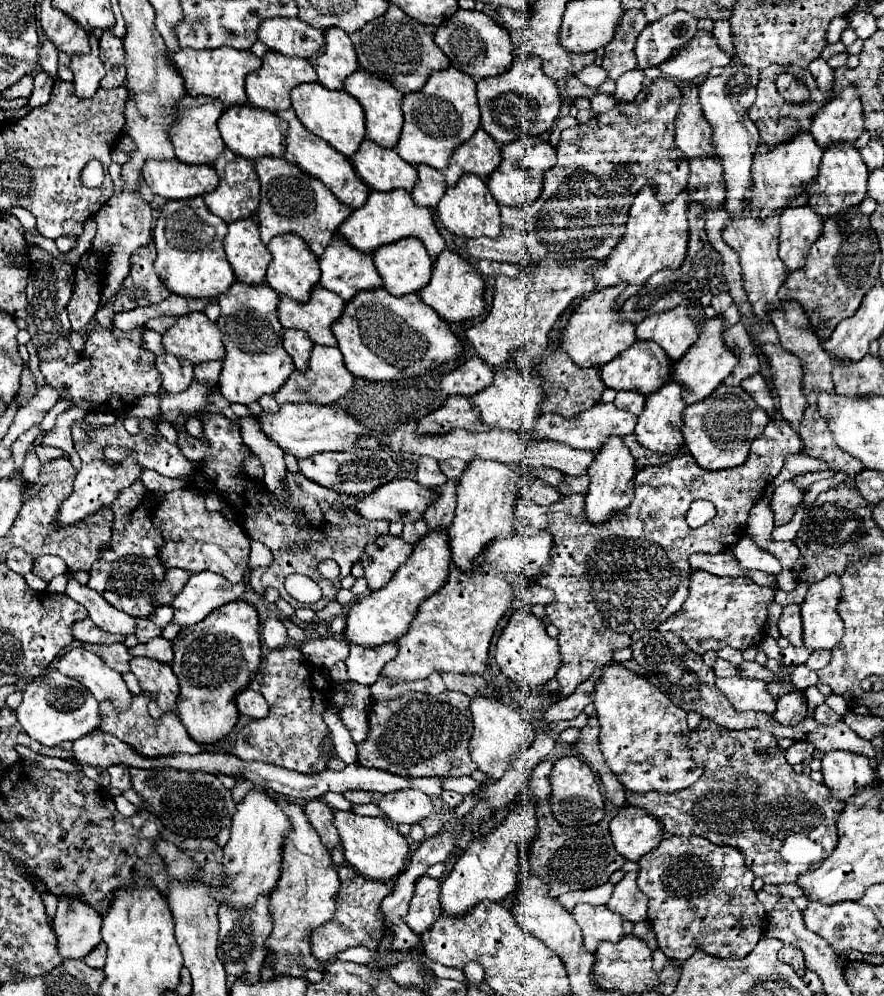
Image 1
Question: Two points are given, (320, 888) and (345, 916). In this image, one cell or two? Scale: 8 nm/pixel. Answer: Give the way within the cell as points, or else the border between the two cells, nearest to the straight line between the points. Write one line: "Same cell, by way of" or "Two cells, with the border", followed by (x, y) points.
Two cells, with the border (324, 965), (313, 956), (311, 944), (314, 933), (327, 922), (330, 922), (337, 911), (337, 899), (342, 889), (337, 869)

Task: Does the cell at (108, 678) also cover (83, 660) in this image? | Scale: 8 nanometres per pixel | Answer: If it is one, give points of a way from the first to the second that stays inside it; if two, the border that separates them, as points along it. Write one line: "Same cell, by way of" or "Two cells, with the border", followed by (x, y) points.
Same cell, by way of (94, 674)

